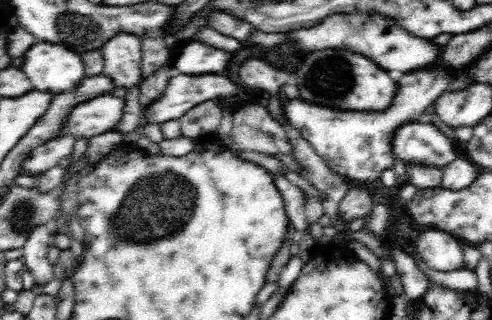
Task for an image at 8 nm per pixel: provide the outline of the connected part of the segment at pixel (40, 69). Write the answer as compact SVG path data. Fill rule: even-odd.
M46 42L35 43L26 53L21 69L32 83L33 90L38 92L49 92L50 94L62 94L76 90L82 80L87 78L84 68L84 60L80 54L65 48L60 44L49 44Z

